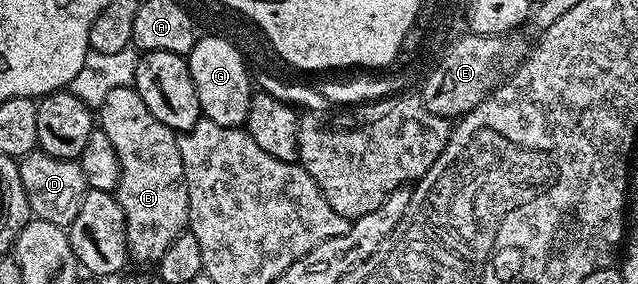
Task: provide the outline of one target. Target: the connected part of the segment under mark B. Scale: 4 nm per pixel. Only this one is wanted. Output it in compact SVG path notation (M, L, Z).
M132 86L113 89L103 98L99 107L99 126L114 144L115 154L119 154L121 173L115 195L125 215L125 242L129 245L129 255L141 264L156 265L163 258L167 246L171 246L171 242L186 231L189 222L187 182L183 174L183 158L179 154L178 133L163 126L163 122L159 122L159 118L147 110L143 98L139 98L137 89Z

